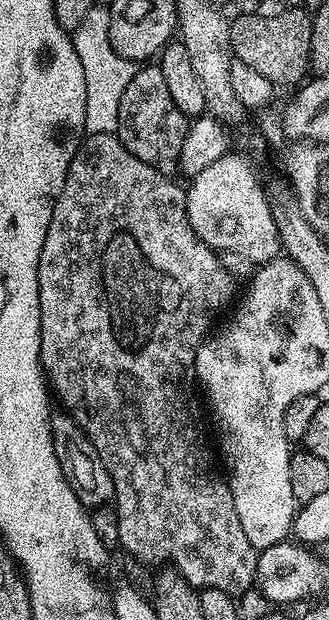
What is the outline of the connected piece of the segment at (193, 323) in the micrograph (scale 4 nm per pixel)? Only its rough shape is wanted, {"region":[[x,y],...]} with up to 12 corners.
{"region":[[87,135],[39,362],[120,548],[239,597],[259,551],[199,412],[236,276],[187,192]]}

